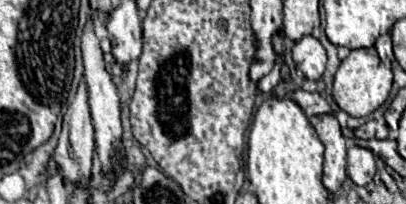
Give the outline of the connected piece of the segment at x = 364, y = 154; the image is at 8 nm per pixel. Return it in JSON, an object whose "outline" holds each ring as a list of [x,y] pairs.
{"outline":[[[351,146],[347,150],[347,176],[357,186],[367,186],[375,176],[375,158],[371,150],[361,146]]]}

